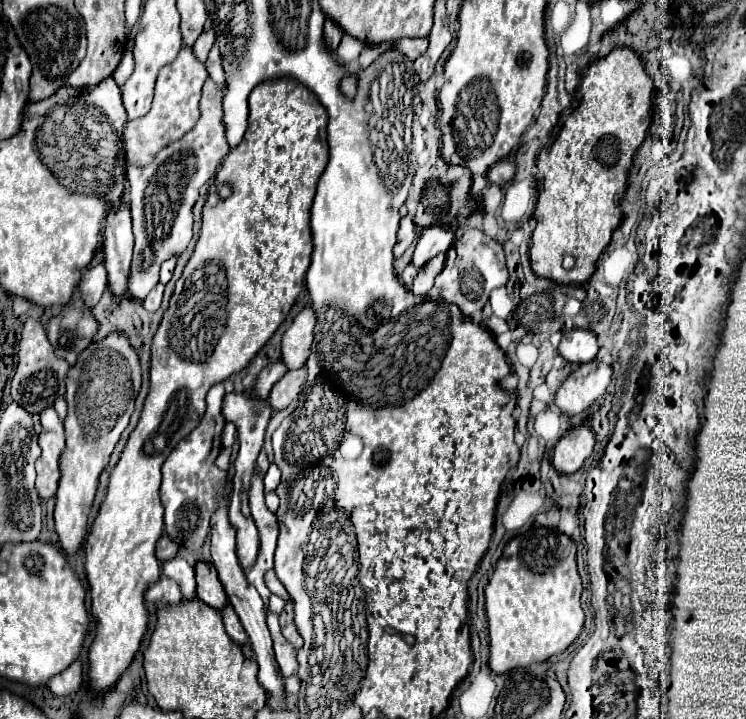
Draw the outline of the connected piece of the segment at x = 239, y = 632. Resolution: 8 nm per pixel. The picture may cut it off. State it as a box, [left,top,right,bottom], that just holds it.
[222,604,248,646]

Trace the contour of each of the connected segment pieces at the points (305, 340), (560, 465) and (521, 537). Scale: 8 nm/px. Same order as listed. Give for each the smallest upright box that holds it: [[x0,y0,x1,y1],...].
[[282,304,316,370],[552,426,594,474],[486,524,584,674]]

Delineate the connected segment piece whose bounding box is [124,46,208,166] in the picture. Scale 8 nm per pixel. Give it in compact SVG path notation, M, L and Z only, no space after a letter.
M182 46L176 60L166 64L158 74L150 112L142 118L126 122L124 148L126 148L128 162L136 166L148 166L148 162L152 162L152 158L156 158L156 154L164 150L164 146L168 146L168 142L176 142L188 130L192 130L192 126L198 122L198 116L200 116L198 102L200 102L200 94L206 78L208 78L208 72L204 64L196 62L196 56L192 54L190 46Z

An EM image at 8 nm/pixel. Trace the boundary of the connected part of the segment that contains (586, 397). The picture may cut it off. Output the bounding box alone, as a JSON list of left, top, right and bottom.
[554,360,612,416]

